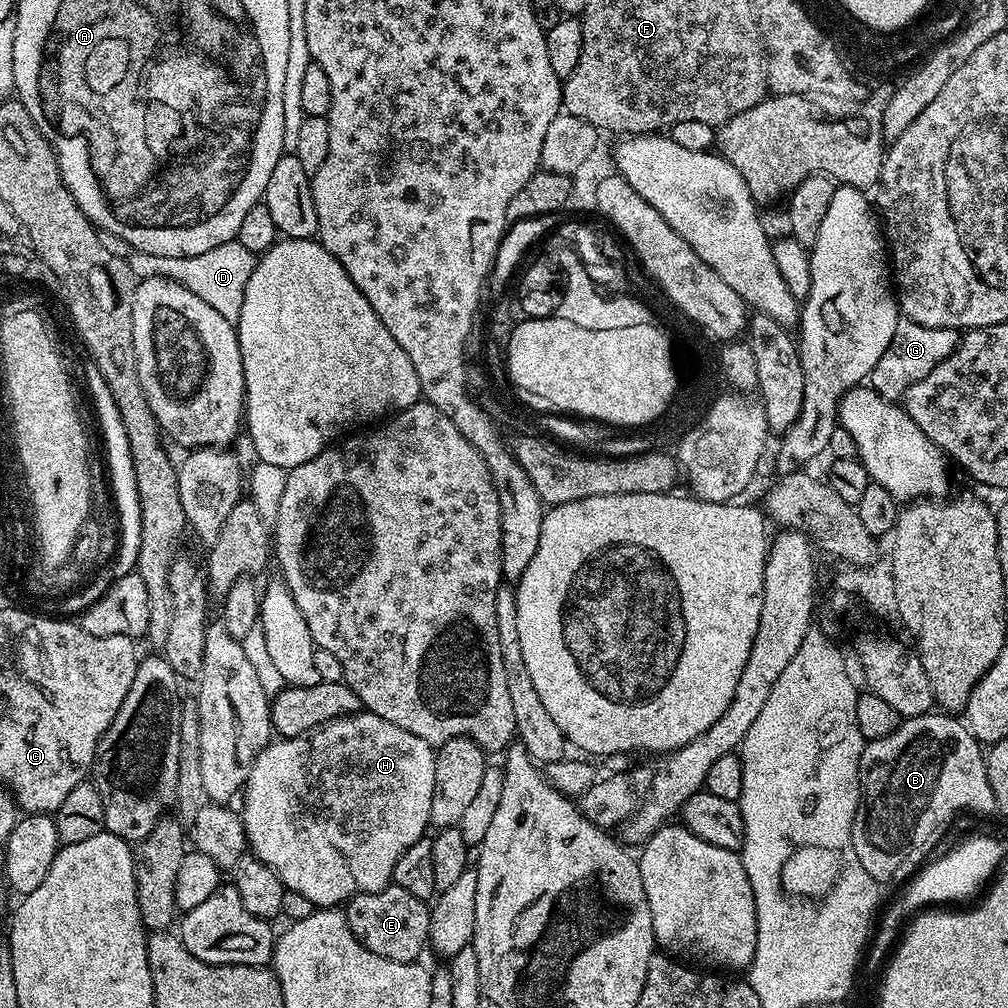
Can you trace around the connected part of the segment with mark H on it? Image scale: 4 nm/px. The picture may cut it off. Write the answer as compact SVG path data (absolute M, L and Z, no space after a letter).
M361 710L355 716L343 716L332 720L329 724L315 728L313 732L303 736L273 739L257 753L242 789L242 819L251 855L257 856L262 862L266 862L266 866L273 868L287 891L310 898L310 902L316 908L335 908L360 892L377 892L388 887L392 883L394 866L398 866L398 858L402 858L402 854L406 854L406 850L410 850L414 842L425 839L427 832L424 831L429 831L430 798L434 798L435 761L433 745L410 734L410 730L402 730L402 726L394 726L394 722L386 722L386 718L378 718L367 710Z

